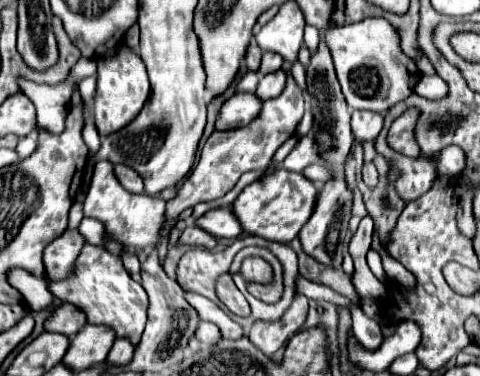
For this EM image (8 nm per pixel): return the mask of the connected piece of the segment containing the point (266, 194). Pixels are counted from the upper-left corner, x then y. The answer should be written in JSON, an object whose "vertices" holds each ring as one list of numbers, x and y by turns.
{"vertices":[[277,169,271,175,263,177,261,181,247,185,233,201,233,213,243,233,257,235,277,243,289,243,297,237,299,229,311,217,315,197,317,189,301,173,289,173,287,169]]}

